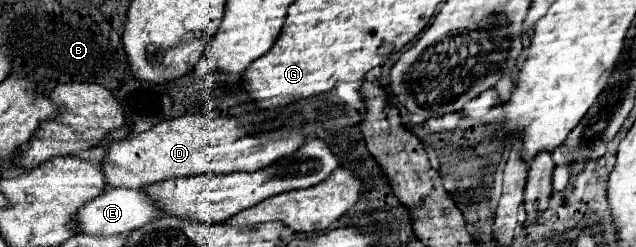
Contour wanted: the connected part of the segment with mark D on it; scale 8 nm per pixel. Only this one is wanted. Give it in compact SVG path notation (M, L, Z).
M187 114L174 118L174 120L164 120L156 126L152 126L146 132L130 132L124 140L112 140L108 144L106 156L102 160L102 170L106 184L112 188L144 188L154 182L162 182L168 178L180 178L180 176L196 176L196 174L228 174L228 172L256 172L258 168L266 168L272 162L276 162L282 156L292 154L298 146L304 144L304 136L296 132L286 132L284 138L276 138L276 132L266 134L260 138L259 134L242 134L242 128L238 126L236 118L216 118L208 120L204 116Z

